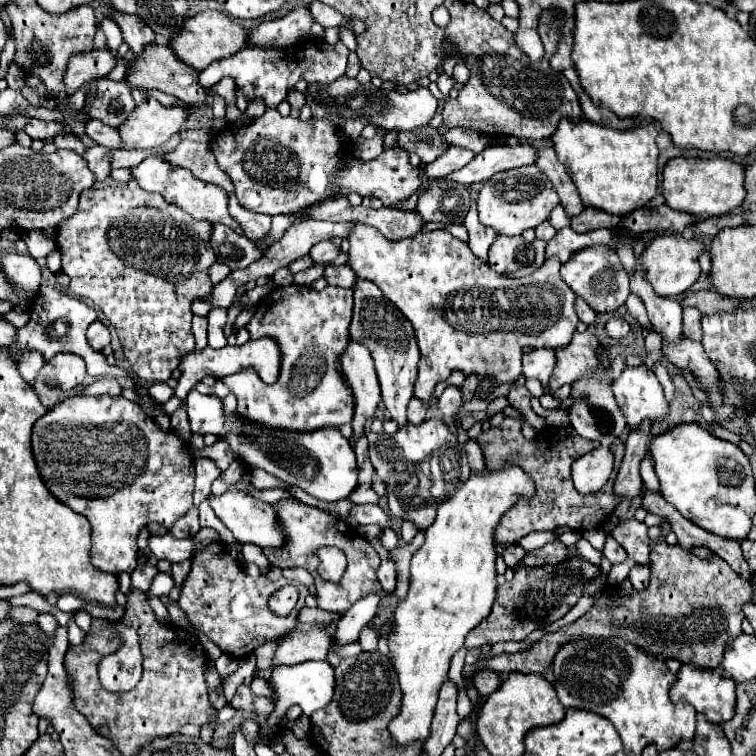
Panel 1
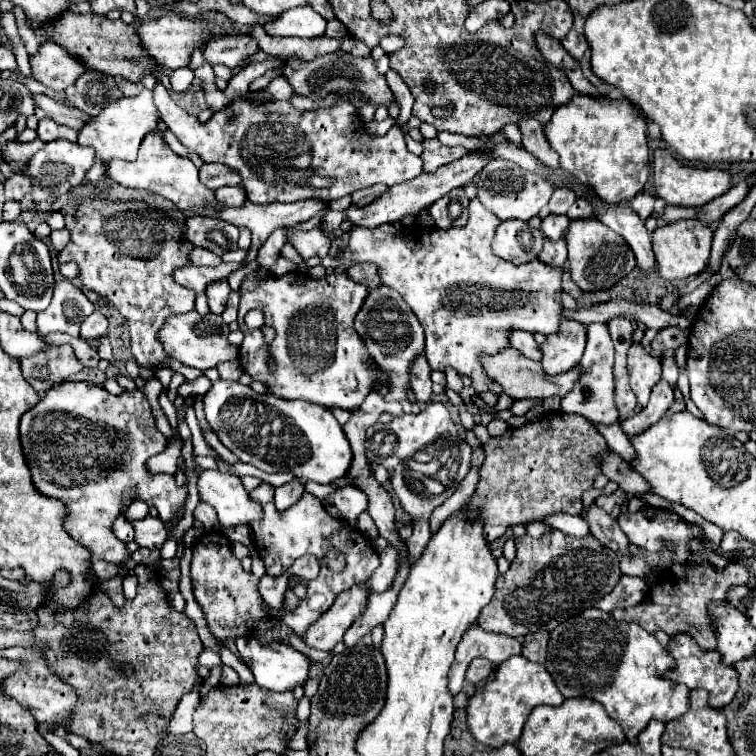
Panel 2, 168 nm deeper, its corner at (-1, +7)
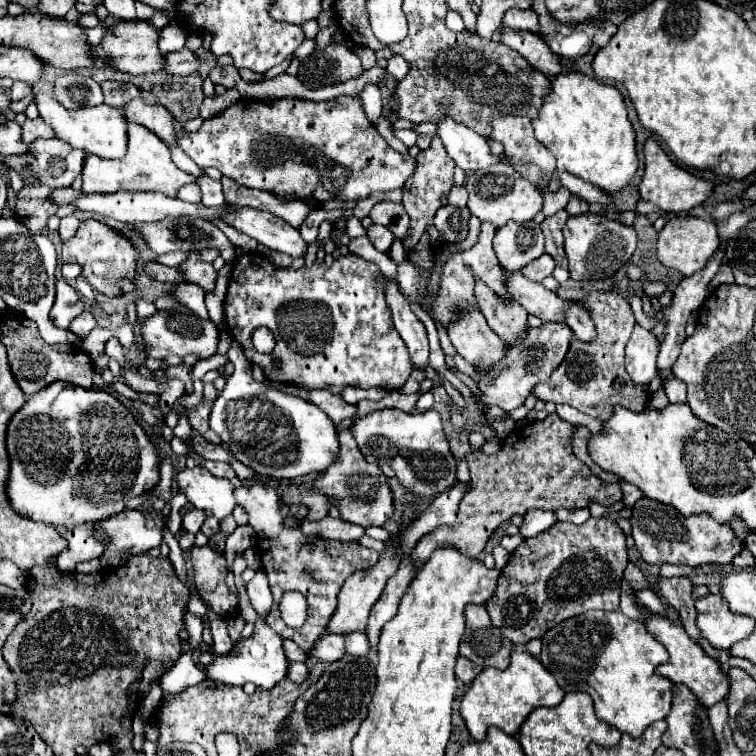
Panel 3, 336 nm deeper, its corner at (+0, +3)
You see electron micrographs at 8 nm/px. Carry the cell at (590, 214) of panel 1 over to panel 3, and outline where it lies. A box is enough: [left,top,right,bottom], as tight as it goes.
[565,196,589,216]

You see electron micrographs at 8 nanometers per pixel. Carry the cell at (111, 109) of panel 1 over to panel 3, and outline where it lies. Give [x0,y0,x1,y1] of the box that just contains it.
[53,70,103,110]

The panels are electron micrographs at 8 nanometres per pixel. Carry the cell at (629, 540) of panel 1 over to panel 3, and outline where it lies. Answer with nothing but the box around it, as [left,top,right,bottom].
[633,498,743,566]

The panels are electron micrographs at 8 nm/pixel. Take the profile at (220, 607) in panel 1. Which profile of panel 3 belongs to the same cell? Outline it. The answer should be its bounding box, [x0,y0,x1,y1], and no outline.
[191,544,239,618]

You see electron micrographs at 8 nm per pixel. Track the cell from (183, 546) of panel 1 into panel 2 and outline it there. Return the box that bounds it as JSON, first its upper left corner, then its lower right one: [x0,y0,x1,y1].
[130,516,168,548]

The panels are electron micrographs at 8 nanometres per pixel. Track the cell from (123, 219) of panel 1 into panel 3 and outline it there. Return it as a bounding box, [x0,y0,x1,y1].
[63,218,139,298]

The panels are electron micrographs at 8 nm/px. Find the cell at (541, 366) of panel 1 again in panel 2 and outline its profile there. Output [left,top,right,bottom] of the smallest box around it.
[510,330,542,360]

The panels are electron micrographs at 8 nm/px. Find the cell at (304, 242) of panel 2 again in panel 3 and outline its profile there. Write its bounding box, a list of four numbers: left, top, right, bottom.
[223,204,307,258]

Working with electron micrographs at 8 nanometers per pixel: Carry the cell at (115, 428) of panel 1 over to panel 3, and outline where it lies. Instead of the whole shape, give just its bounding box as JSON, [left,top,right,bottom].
[7,382,159,528]

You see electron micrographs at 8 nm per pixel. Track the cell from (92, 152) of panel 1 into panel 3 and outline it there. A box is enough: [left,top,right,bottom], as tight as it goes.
[35,94,127,158]

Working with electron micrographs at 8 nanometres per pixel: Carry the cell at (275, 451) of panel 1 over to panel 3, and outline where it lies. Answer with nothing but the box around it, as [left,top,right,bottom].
[209,342,339,480]

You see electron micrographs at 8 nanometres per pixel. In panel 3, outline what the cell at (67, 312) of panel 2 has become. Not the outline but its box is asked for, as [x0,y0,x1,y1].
[51,278,85,328]

